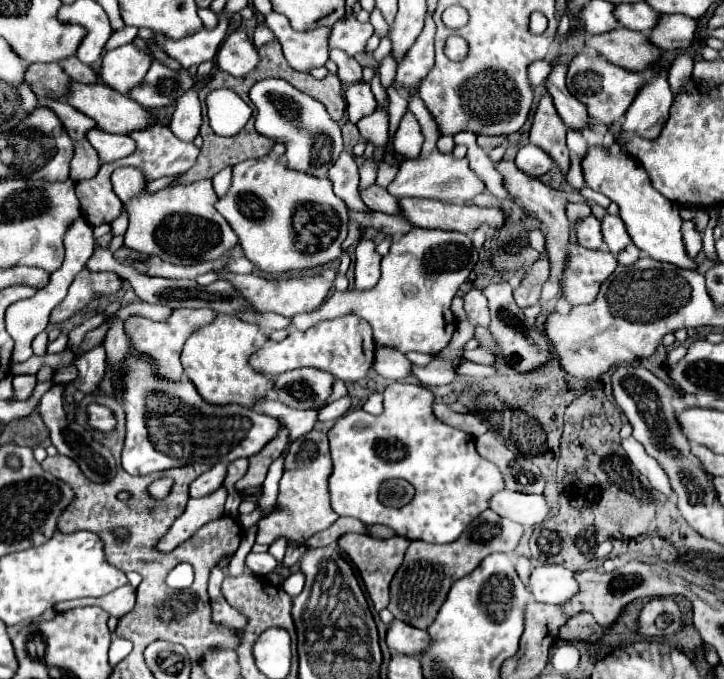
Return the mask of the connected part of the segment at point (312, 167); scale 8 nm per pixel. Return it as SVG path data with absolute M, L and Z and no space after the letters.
M264 79L250 89L250 101L258 115L254 127L260 135L286 145L286 167L302 171L314 177L326 177L328 169L336 163L342 151L342 133L338 123L328 115L326 107L318 99L302 93L282 79Z

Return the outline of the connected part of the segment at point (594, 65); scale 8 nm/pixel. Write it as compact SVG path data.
M578 53L572 61L570 61L570 67L568 67L568 77L566 77L566 85L568 85L568 91L580 101L586 105L586 111L588 111L588 117L598 121L598 123L604 123L604 125L610 125L618 119L624 117L626 109L630 107L632 99L636 97L638 89L642 87L644 83L644 75L642 73L634 73L634 71L626 71L622 67L616 67L612 63L608 63L606 59L602 59L600 55L594 55L594 53Z

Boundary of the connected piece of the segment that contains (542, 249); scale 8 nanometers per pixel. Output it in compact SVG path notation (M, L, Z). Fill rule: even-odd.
M532 230L528 234L528 240L534 249L541 255L547 256L545 237L540 230Z

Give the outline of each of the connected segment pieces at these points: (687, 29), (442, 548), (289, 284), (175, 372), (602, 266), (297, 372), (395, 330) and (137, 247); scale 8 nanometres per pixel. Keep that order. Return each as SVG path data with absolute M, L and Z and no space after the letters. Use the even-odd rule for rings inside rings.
M660 15L654 31L648 33L648 41L662 51L686 49L694 41L696 21L686 15Z
M482 511L472 521L472 525L468 525L466 531L452 543L432 545L426 541L412 541L400 569L396 571L396 575L390 583L388 611L396 619L400 619L412 627L426 629L434 621L434 615L438 613L440 605L444 603L450 585L456 579L474 571L486 555L496 553L496 551L498 553L512 551L518 545L522 533L524 533L522 525L518 525L510 519L502 519L500 515L494 515L494 511Z
M326 269L324 275L320 277L302 277L302 279L278 279L278 281L268 281L262 279L258 275L224 275L224 279L232 281L234 285L238 285L238 289L246 295L246 299L250 299L250 303L258 309L258 311L272 311L278 315L284 315L288 319L292 319L298 313L310 313L314 309L318 309L326 295L328 289L334 283L336 273L332 269Z
M174 309L172 315L164 321L152 321L152 319L144 319L144 317L128 317L124 321L124 327L132 341L134 351L150 355L154 359L158 375L178 381L178 379L182 379L182 373L184 373L184 367L180 363L180 353L182 353L184 341L192 335L192 331L210 323L214 317L216 317L216 311L212 311L212 309Z
M572 245L570 251L570 267L566 267L566 275L558 279L562 287L560 295L570 305L594 303L600 285L618 267L618 259L610 251L590 251L580 245Z
M314 367L294 369L278 375L274 379L276 399L294 409L322 407L332 391L334 377L328 371Z
M414 227L410 233L392 241L390 253L382 257L382 275L376 287L352 293L352 313L372 325L376 347L390 347L402 353L442 351L456 331L456 319L450 311L450 301L454 299L458 287L468 279L476 263L478 249L472 245L470 235L458 231L428 231Z
M120 167L111 175L114 193L118 193L118 199L124 203L128 211L128 231L124 233L124 247L134 249L138 253L144 253L148 257L160 257L174 265L196 265L202 261L214 261L224 257L232 247L236 247L238 237L228 225L228 221L214 209L214 203L218 195L212 189L212 181L194 181L188 185L174 185L160 189L156 193L146 191L146 177L136 167Z

